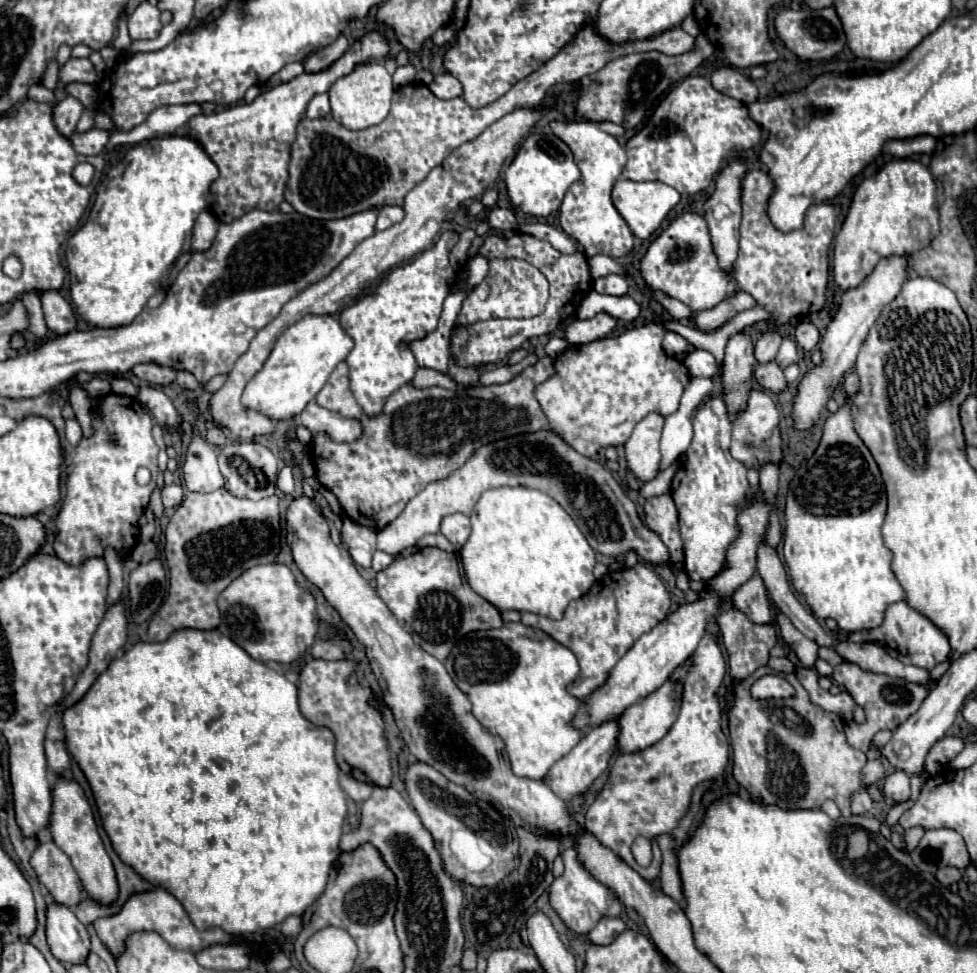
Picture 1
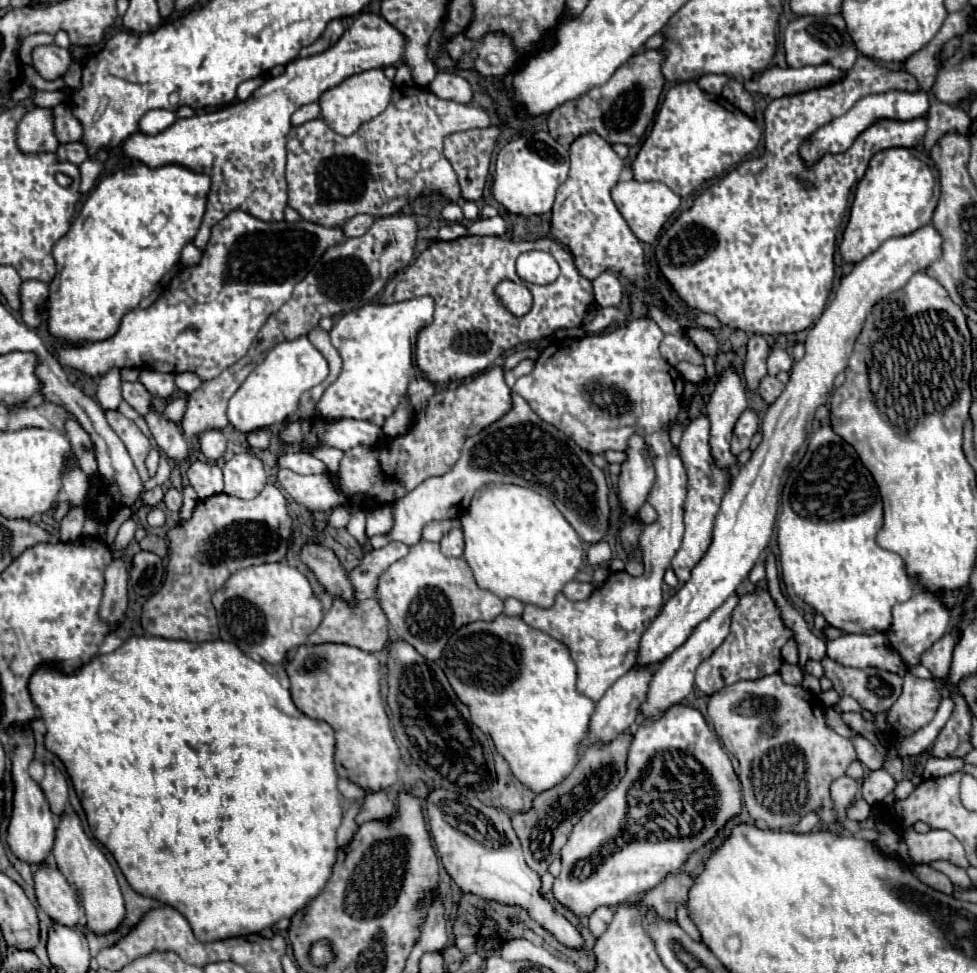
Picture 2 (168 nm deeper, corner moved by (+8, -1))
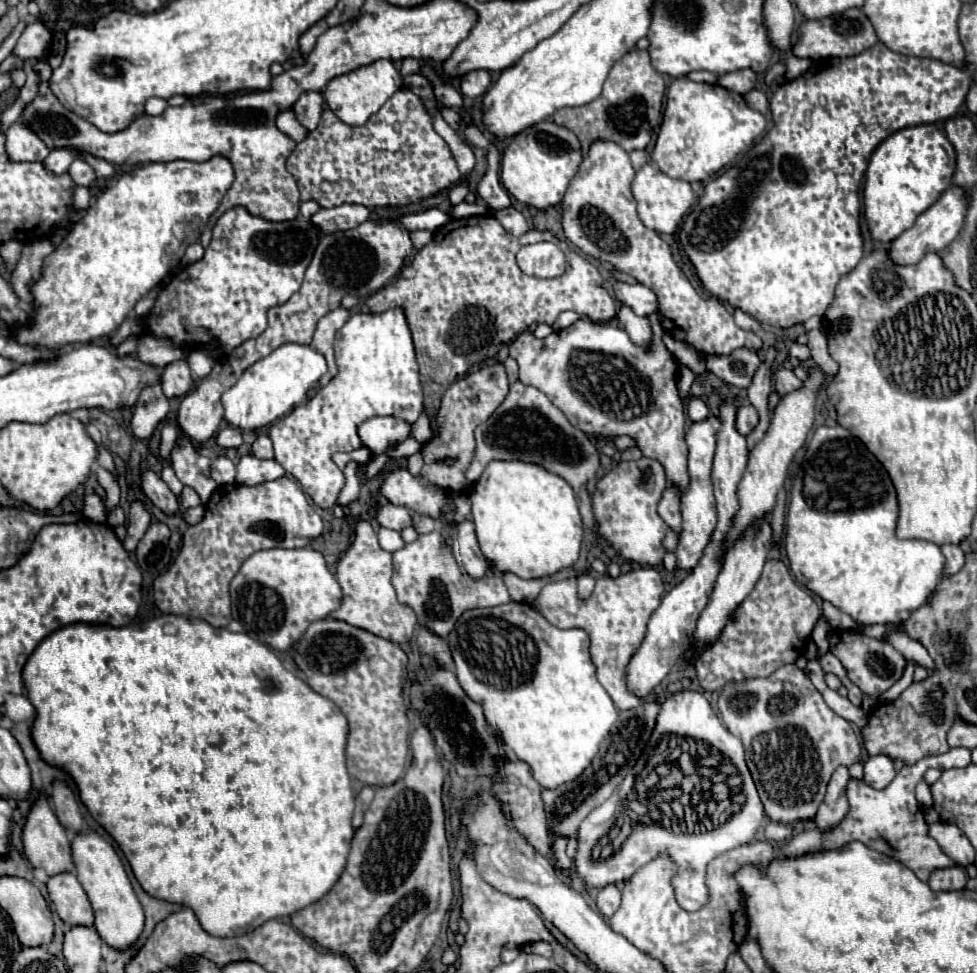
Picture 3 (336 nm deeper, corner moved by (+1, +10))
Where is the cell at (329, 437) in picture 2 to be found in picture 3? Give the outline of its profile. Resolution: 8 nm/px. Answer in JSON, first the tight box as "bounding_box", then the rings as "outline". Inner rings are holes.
{"bounding_box":[357,416,411,482],"outline":[[[375,416],[375,418],[361,422],[357,432],[359,432],[361,442],[375,452],[375,464],[369,464],[365,478],[363,478],[365,482],[369,482],[379,474],[379,470],[387,470],[387,472],[391,470],[389,456],[385,456],[385,450],[389,450],[393,442],[403,442],[409,436],[411,426],[397,418]]]}

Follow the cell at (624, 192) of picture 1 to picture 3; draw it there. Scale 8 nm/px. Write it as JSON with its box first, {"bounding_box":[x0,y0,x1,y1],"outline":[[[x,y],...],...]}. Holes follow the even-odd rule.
{"bounding_box":[631,164,695,234],"outline":[[[645,164],[641,170],[637,170],[637,174],[631,182],[631,192],[635,196],[637,214],[639,214],[641,222],[659,234],[673,234],[677,230],[681,218],[687,214],[687,210],[691,208],[691,204],[695,200],[695,194],[689,186],[689,182],[669,178],[653,164]]]}

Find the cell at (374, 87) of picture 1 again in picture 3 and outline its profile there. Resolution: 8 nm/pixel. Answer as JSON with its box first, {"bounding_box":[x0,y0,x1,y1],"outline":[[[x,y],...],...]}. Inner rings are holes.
{"bounding_box":[323,60,401,126],"outline":[[[377,60],[369,66],[361,66],[349,74],[333,78],[323,96],[327,106],[333,110],[333,114],[343,120],[349,126],[361,126],[367,122],[371,114],[375,114],[399,88],[401,88],[401,78],[399,70],[391,64],[391,60]]]}

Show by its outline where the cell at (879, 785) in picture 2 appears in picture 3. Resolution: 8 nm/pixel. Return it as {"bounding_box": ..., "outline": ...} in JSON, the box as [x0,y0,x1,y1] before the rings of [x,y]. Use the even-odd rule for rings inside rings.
{"bounding_box":[865,756,895,790],"outline":[[[871,756],[865,764],[865,784],[869,784],[875,790],[885,788],[895,778],[895,766],[889,756]]]}

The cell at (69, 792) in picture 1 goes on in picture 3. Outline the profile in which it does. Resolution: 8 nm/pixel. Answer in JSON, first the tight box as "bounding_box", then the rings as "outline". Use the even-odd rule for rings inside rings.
{"bounding_box":[71,830,145,948],"outline":[[[89,830],[89,832],[77,832],[73,836],[71,856],[77,870],[77,878],[95,910],[95,928],[99,936],[113,948],[127,948],[139,938],[145,924],[145,916],[119,854],[101,834]]]}

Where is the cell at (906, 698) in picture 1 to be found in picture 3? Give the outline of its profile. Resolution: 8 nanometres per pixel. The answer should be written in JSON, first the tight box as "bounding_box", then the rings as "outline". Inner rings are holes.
{"bounding_box":[829,630,907,696],"outline":[[[855,630],[833,632],[829,636],[829,650],[839,658],[839,662],[847,670],[847,678],[855,686],[859,686],[863,694],[871,694],[871,696],[881,696],[885,690],[889,690],[903,676],[907,664],[907,660],[891,644],[867,638],[865,634]]]}

